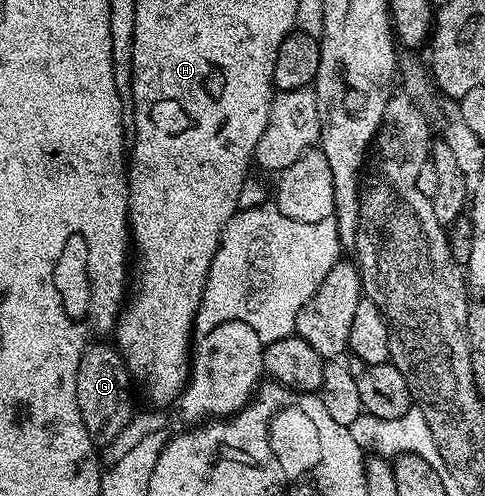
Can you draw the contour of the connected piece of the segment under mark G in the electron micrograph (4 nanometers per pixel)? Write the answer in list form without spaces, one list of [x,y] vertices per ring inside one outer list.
[[[91,344],[86,347],[80,360],[80,368],[76,368],[76,404],[80,408],[80,416],[88,428],[90,437],[95,443],[114,442],[126,430],[130,417],[134,414],[134,402],[130,399],[130,386],[132,390],[132,379],[126,371],[126,361],[113,345],[98,346],[102,344]]]

